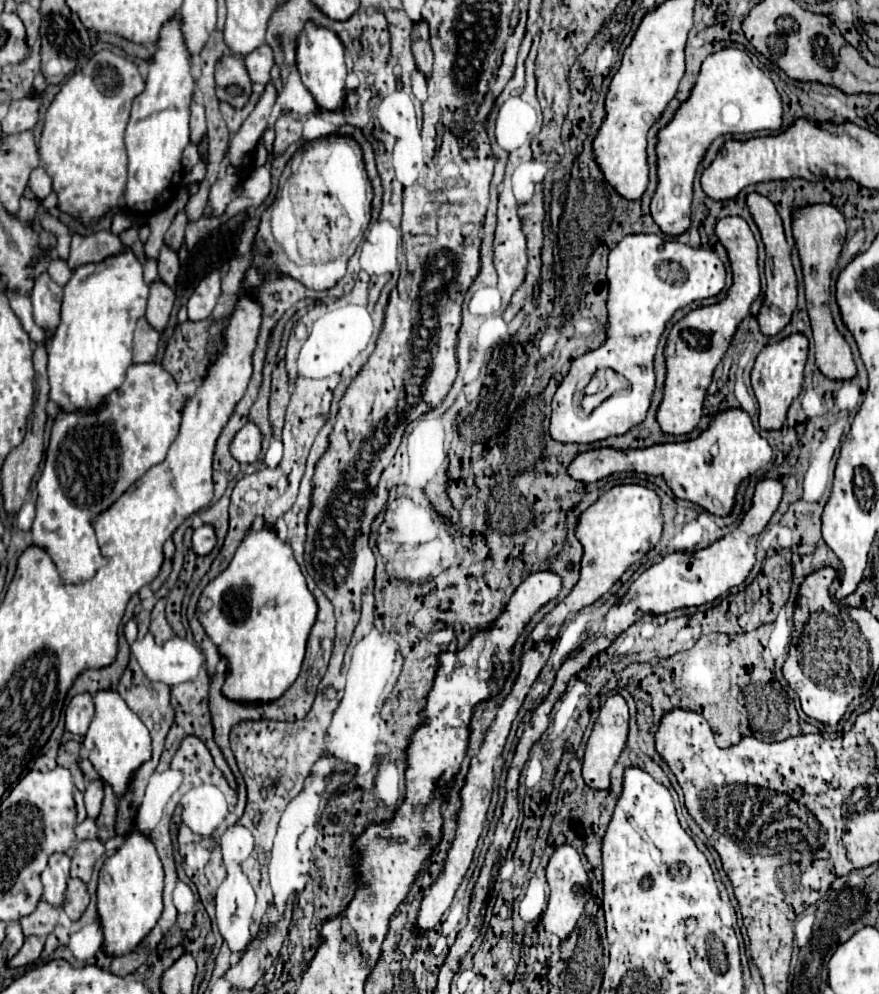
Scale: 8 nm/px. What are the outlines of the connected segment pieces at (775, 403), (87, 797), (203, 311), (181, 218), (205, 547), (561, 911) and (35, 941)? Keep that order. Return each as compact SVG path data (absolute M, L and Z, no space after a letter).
M790 334L776 344L766 344L756 356L752 368L752 388L758 400L760 428L762 430L780 430L786 422L786 410L790 402L798 396L802 386L802 370L808 354L808 340L802 334Z
M90 782L86 792L84 792L84 804L86 804L86 812L88 812L90 818L98 816L98 808L100 808L102 796L104 796L102 784L100 782Z
M212 270L200 280L194 294L190 296L188 318L190 320L208 318L216 306L218 296L220 296L220 274L218 274L218 270Z
M180 210L180 212L176 214L176 218L172 220L172 226L168 228L166 238L164 238L164 242L166 242L168 246L172 246L174 250L178 250L180 244L182 244L182 240L184 240L184 228L186 228L186 224L188 224L188 218L186 218L184 210Z
M204 524L194 530L194 534L192 534L192 552L194 554L206 556L206 554L210 554L214 544L216 544L216 534L210 524Z
M562 844L554 850L554 854L550 856L548 866L546 866L546 880L550 886L550 900L548 900L548 910L542 918L542 924L548 932L552 932L564 940L574 930L574 926L584 910L584 902L586 902L586 894L588 894L588 876L580 862L578 852L572 846Z
M28 936L28 938L24 940L24 946L16 952L16 956L8 962L8 966L20 968L20 966L28 966L28 964L36 962L38 956L40 956L40 952L42 952L42 946L44 946L42 938L38 938L38 936Z

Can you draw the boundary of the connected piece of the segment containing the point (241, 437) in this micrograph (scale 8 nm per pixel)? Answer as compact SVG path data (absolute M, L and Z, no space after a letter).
M248 422L232 440L232 456L240 464L254 464L262 456L262 434L254 422Z

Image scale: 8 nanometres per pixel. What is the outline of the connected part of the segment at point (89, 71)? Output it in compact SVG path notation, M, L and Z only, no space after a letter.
M100 50L82 72L62 84L46 112L38 144L40 160L54 180L60 210L78 216L84 224L120 206L126 186L124 130L130 104L142 90L144 80L130 58Z

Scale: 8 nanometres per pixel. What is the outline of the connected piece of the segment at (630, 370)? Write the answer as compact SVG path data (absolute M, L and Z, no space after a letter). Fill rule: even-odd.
M656 234L624 236L608 256L608 330L604 346L578 356L552 398L550 436L558 442L590 444L608 436L626 434L644 420L654 392L654 354L658 338L672 314L696 300L712 298L724 288L726 270L720 258L706 248L692 248L682 242L668 242ZM612 368L630 382L628 396L602 402L592 414L584 414L574 402L574 392L582 388L596 370Z

